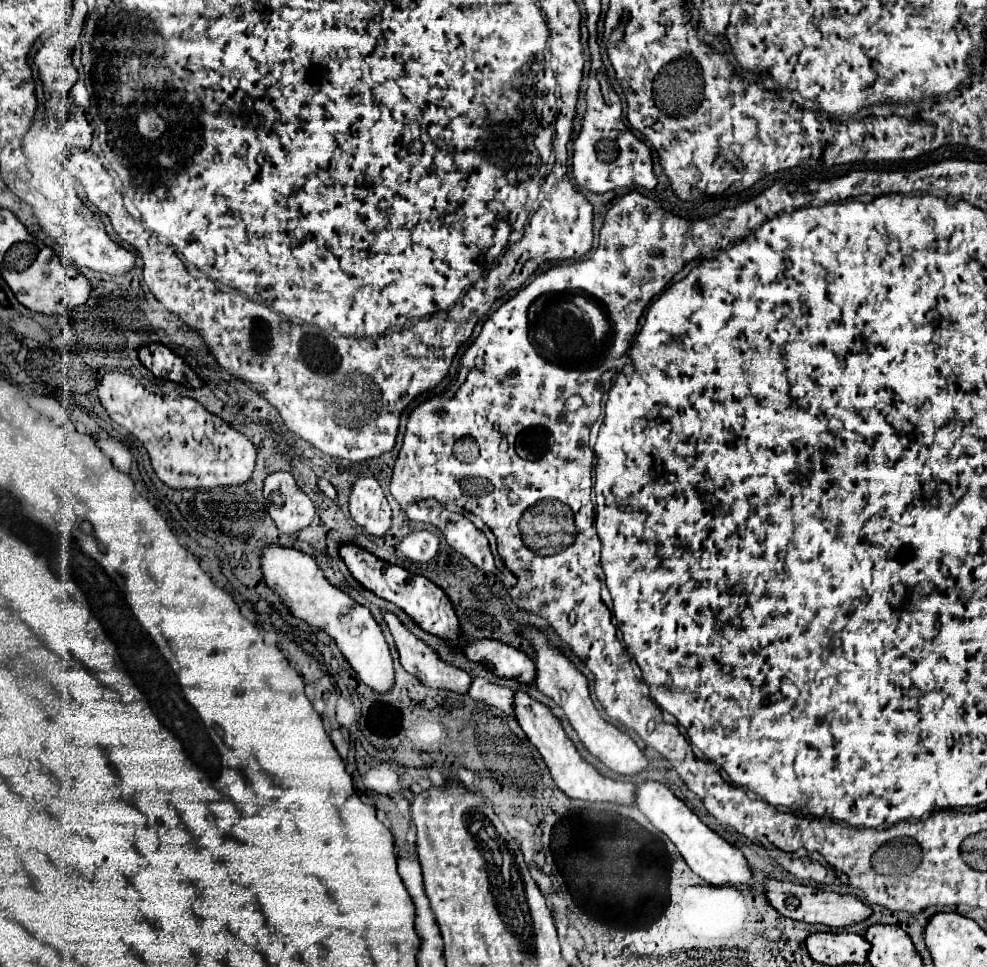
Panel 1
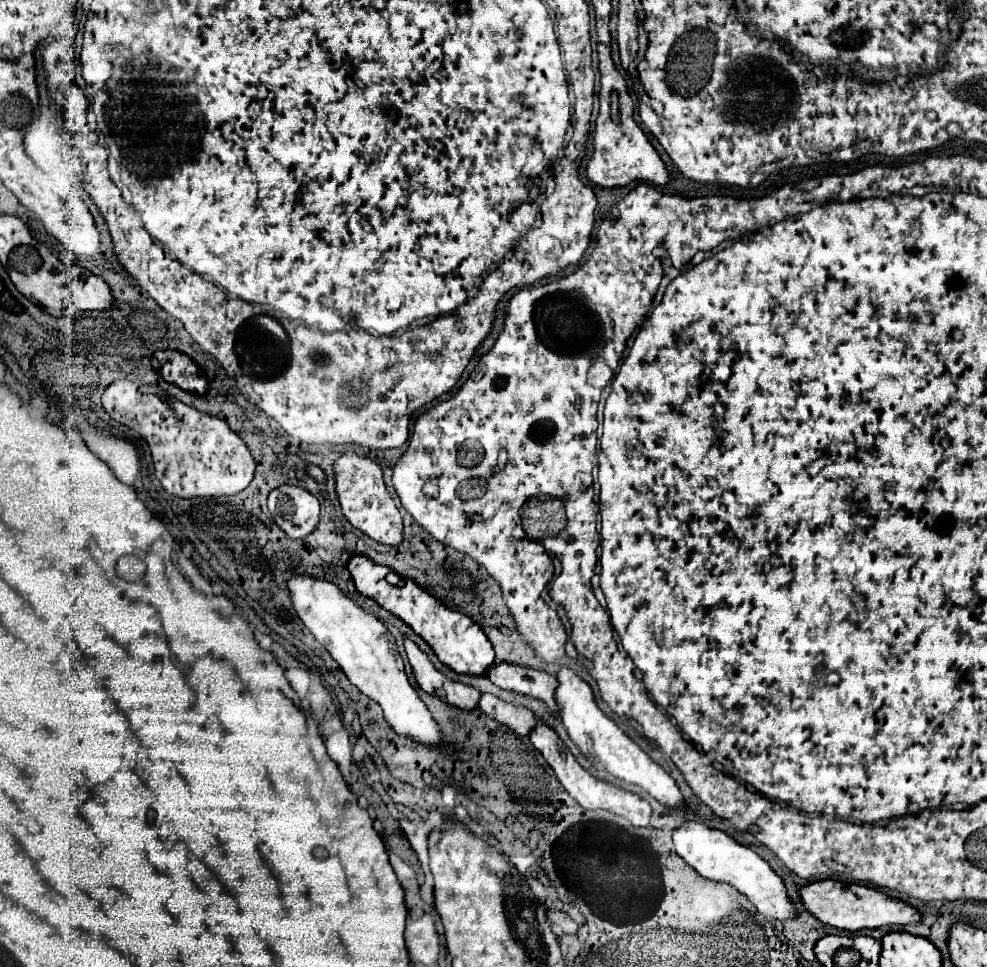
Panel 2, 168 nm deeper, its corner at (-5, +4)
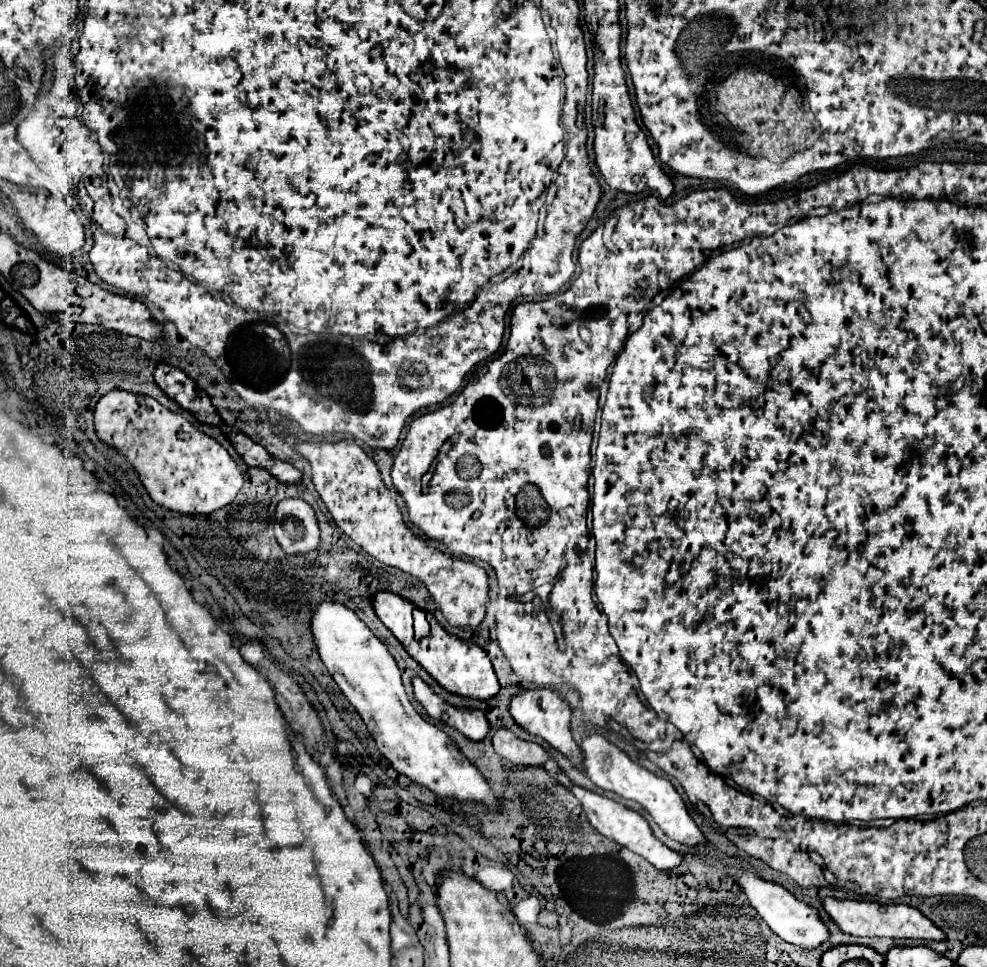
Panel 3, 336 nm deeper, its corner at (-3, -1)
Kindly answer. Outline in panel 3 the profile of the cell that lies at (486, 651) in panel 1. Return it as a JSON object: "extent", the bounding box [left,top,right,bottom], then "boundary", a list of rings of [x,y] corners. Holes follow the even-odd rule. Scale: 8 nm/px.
{"extent":[510,689,584,771],"boundary":[[[534,689],[534,691],[522,691],[520,695],[516,695],[510,703],[510,713],[514,717],[514,721],[526,729],[532,735],[542,737],[546,743],[550,743],[554,749],[558,749],[564,757],[570,759],[570,765],[576,767],[578,771],[584,771],[584,763],[582,763],[582,751],[576,745],[576,741],[570,735],[570,719],[572,719],[572,711],[566,705],[566,701],[550,689]]]}

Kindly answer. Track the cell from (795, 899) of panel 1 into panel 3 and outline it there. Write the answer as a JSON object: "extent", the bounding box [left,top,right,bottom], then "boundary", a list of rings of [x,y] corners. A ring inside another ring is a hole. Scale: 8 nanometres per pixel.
{"extent":[824,897,944,941],"boundary":[[[826,897],[824,909],[836,921],[836,925],[848,933],[858,937],[890,937],[890,939],[932,939],[944,941],[944,931],[938,929],[928,917],[924,917],[918,909],[908,905],[880,905],[872,901],[840,901]]]}

